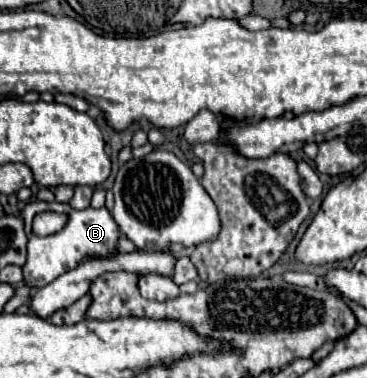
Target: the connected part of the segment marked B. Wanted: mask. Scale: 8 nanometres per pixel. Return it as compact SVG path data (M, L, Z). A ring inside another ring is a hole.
M34 201L28 203L22 211L24 223L26 223L26 235L28 235L28 261L24 265L24 283L30 287L30 295L34 295L36 291L44 285L52 282L60 275L64 275L70 269L76 269L80 263L88 261L88 259L102 259L108 255L114 255L118 251L118 241L122 237L118 223L112 219L112 213L102 207L102 209L84 209L84 211L76 211L72 209L68 203L44 203L44 201ZM40 211L56 211L68 217L68 223L64 225L62 231L58 231L52 237L38 237L32 231L32 221Z

